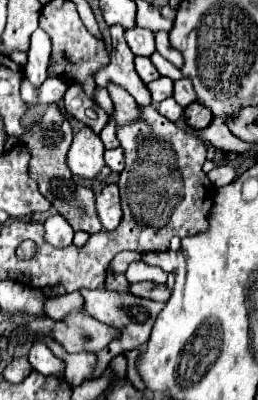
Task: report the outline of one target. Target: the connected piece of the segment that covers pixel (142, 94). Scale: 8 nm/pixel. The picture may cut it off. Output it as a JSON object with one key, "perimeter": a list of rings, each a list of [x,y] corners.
{"perimeter":[[[110,26],[112,36],[112,58],[114,62],[110,66],[104,66],[94,72],[94,82],[98,86],[106,86],[106,82],[118,82],[124,90],[128,90],[138,106],[150,106],[152,96],[146,84],[138,78],[134,70],[134,54],[130,54],[130,48],[124,42],[124,30],[122,26]]]}

